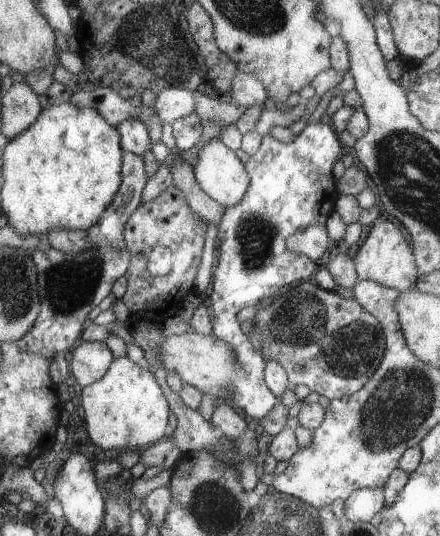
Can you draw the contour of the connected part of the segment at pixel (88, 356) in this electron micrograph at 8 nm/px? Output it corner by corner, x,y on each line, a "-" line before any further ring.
84,341
72,352
71,380
75,380
78,385
87,388
106,375
114,360
114,356
105,342

